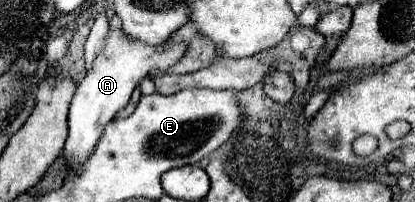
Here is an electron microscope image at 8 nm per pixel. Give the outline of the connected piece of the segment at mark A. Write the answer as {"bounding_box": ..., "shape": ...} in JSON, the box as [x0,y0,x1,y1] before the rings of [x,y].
{"bounding_box":[60,29,186,171],"shape":[[[108,29],[104,47],[96,55],[92,71],[78,85],[70,105],[70,115],[68,115],[70,135],[66,139],[64,151],[60,153],[60,157],[64,157],[64,161],[68,163],[70,171],[76,171],[82,163],[86,163],[94,145],[100,139],[104,125],[112,121],[122,107],[126,107],[134,87],[140,85],[140,81],[150,73],[170,69],[178,59],[182,59],[184,51],[186,43],[182,41],[174,43],[172,39],[168,39],[162,45],[152,47],[152,45],[142,45],[142,41],[130,41],[130,37],[126,37],[126,33],[122,33],[120,29]]]}

